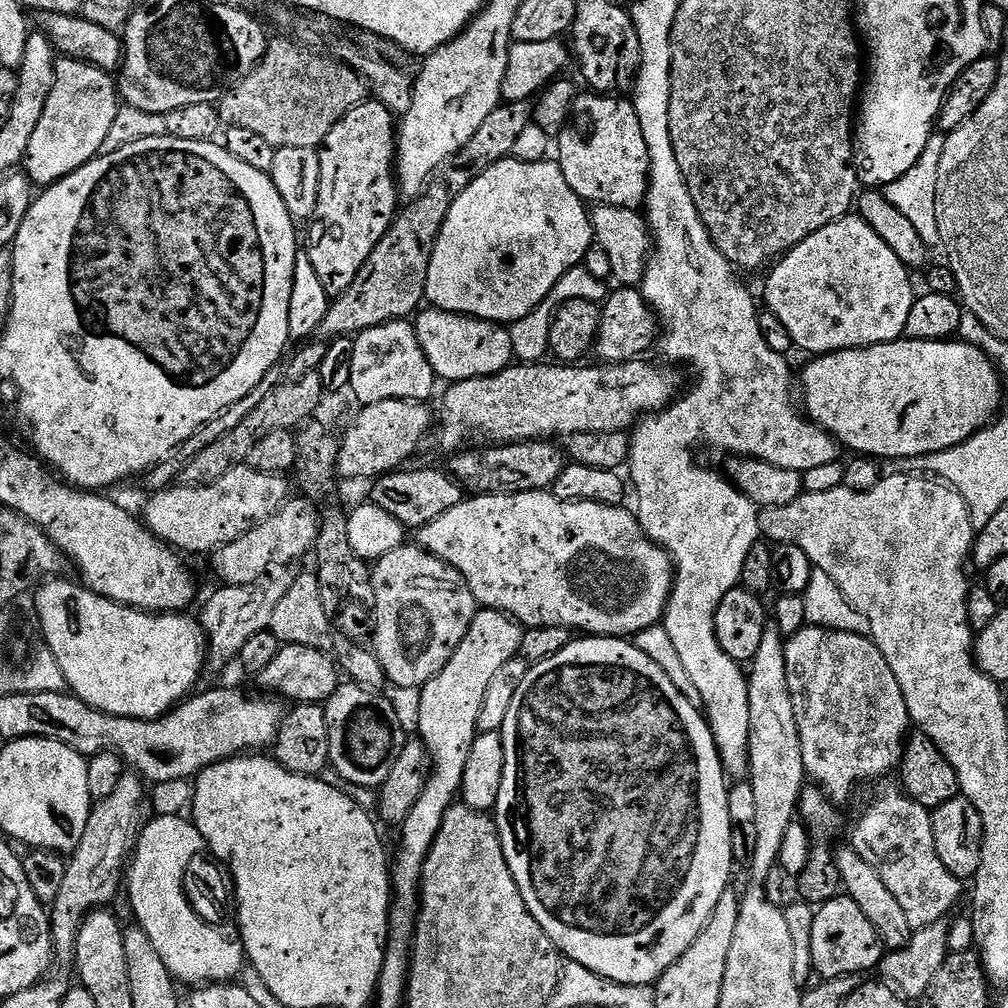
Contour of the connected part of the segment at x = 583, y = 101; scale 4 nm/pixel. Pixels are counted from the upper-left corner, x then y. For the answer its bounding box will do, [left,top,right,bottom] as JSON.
[558,94,648,209]

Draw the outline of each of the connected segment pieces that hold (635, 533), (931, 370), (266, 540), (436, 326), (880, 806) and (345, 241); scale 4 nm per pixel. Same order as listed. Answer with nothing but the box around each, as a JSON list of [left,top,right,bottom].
[[418,490,674,638],[798,338,1002,462],[211,499,321,585],[414,306,513,382],[850,791,958,930],[306,98,398,298]]

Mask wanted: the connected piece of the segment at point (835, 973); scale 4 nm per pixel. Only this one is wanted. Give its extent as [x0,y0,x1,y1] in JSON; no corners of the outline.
[810,894,886,980]

